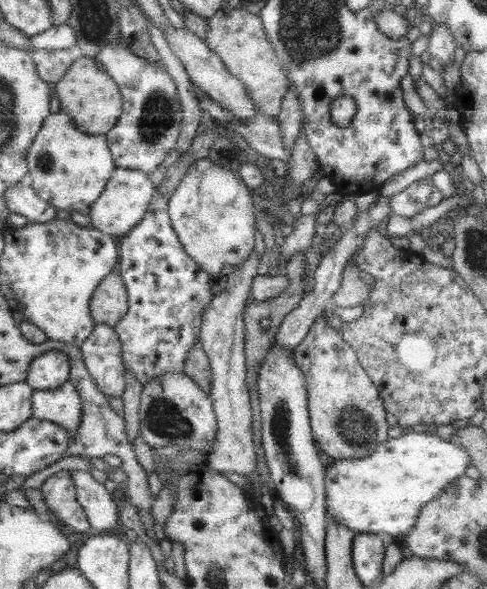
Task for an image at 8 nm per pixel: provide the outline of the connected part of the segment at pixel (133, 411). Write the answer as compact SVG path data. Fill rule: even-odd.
M126 371L126 389L123 395L123 411L124 418L127 423L127 436L130 441L134 441L141 435L141 393L143 386L136 376L132 375L130 371Z

